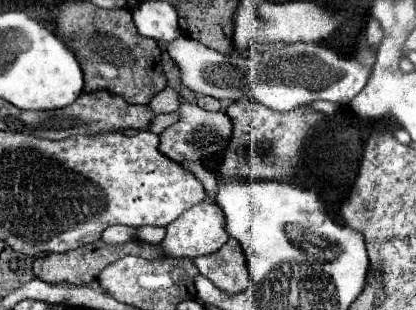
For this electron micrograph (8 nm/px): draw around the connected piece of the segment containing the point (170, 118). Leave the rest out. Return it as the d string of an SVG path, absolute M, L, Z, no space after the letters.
M168 113L168 115L158 115L154 121L152 121L152 125L150 125L150 131L152 133L156 133L156 135L160 135L166 127L170 127L172 123L176 123L180 119L180 113Z

